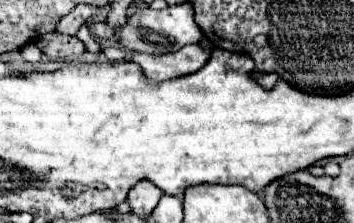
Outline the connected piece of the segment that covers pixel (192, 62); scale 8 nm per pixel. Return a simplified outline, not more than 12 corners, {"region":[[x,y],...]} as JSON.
{"region":[[187,45],[167,55],[133,53],[147,79],[169,81],[199,71],[211,49]]}

